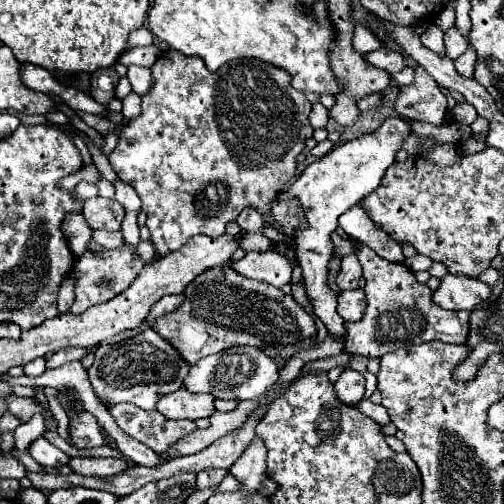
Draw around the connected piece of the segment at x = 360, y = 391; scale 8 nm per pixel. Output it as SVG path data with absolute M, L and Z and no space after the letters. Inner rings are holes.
M346 368L336 380L334 388L344 404L356 404L364 398L364 376L352 368Z

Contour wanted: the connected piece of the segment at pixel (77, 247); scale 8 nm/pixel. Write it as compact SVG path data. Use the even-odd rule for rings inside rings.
M70 212L66 214L66 218L62 220L62 232L68 238L68 244L74 252L74 256L80 256L82 252L86 252L86 244L90 242L90 226L86 226L82 212Z

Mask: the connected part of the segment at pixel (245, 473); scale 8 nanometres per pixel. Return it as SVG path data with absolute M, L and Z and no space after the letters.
M252 438L252 442L246 446L242 456L234 462L230 472L238 478L242 484L242 490L256 492L266 478L266 446L264 442L258 442L258 438Z

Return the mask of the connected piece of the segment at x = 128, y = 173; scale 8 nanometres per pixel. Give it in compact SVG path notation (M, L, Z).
M166 50L154 62L152 76L154 76L154 84L152 84L150 92L142 98L142 114L138 118L130 120L124 126L124 130L122 130L122 134L118 138L118 144L110 154L110 164L112 164L114 172L122 180L130 182L136 188L136 192L138 192L138 196L142 200L142 210L148 214L146 226L150 230L150 238L152 238L158 254L166 256L166 254L182 248L196 234L220 236L224 232L226 222L236 220L238 214L246 206L258 208L258 212L262 216L270 216L270 202L272 202L270 198L274 198L282 190L282 186L292 180L292 176L296 172L296 156L304 150L306 138L310 138L312 132L314 132L312 126L308 124L308 114L312 110L312 104L306 100L304 94L296 92L290 86L290 74L286 74L284 70L274 68L274 66L270 66L266 62L258 62L258 60L234 60L230 64L222 66L218 72L210 72L210 70L206 70L202 58L198 58L198 56L182 56L178 50Z

